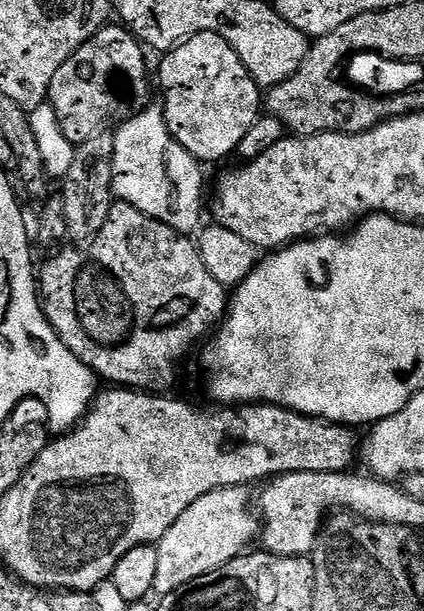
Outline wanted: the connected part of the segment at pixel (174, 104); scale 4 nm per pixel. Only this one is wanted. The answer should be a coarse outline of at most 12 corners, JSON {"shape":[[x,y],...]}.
{"shape":[[218,33],[161,61],[171,136],[202,163],[233,157],[263,90]]}

